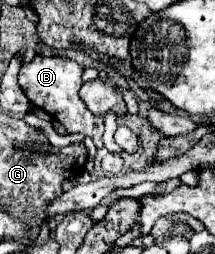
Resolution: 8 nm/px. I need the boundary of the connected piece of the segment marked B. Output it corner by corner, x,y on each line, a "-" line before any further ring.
60,56
55,57
34,57
28,65
24,63
18,75
18,83
22,87
22,91
26,93
26,97
30,99
30,103
34,103
36,107
44,109
46,113
50,113
56,121
60,121
68,133
84,133
90,135
94,139
94,145
98,149
102,149
102,133
104,133
104,119
100,115
94,115
92,111
86,109
84,101
78,97
78,91
82,86
81,66
69,58

